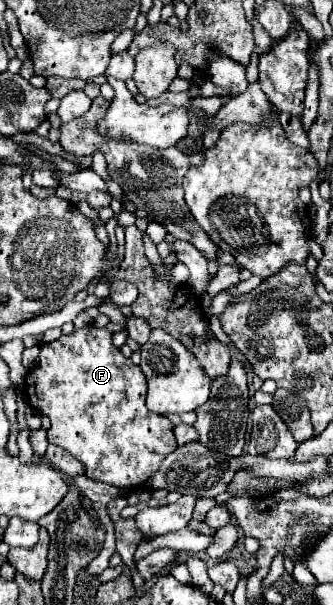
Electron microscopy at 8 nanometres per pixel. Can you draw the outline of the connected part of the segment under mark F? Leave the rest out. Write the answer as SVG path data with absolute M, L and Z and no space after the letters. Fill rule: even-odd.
M87 325L57 341L43 343L35 369L27 373L25 397L29 405L51 419L47 441L69 451L85 465L85 475L115 487L141 487L159 469L163 459L177 449L173 425L165 415L153 413L145 405L147 381L143 371L131 363L111 341L111 333L103 327Z

